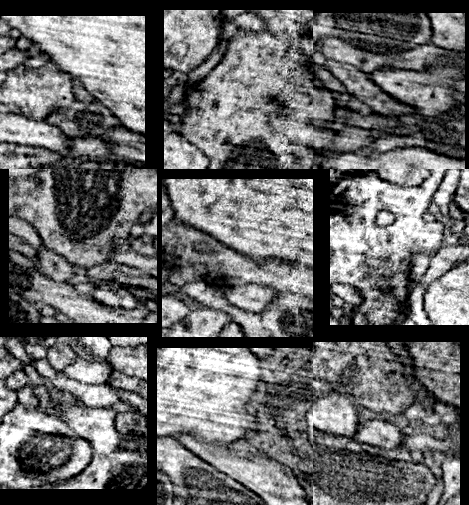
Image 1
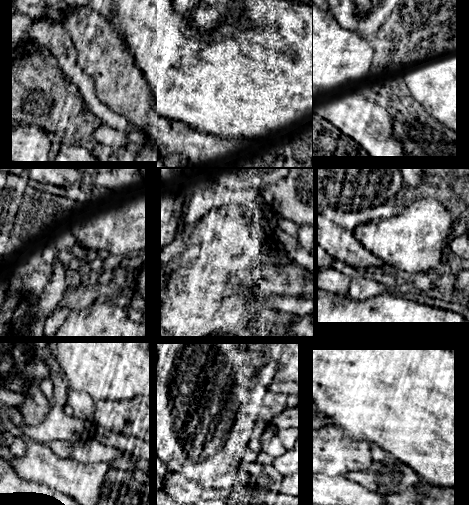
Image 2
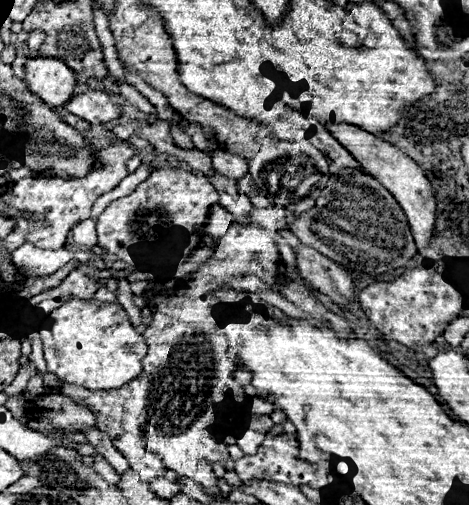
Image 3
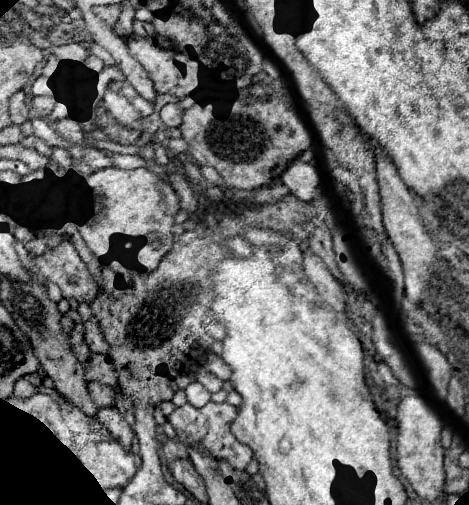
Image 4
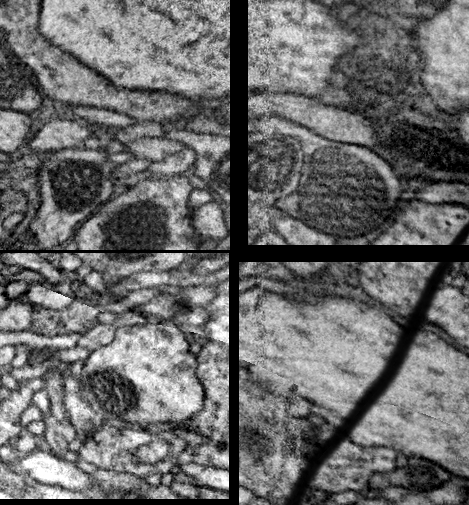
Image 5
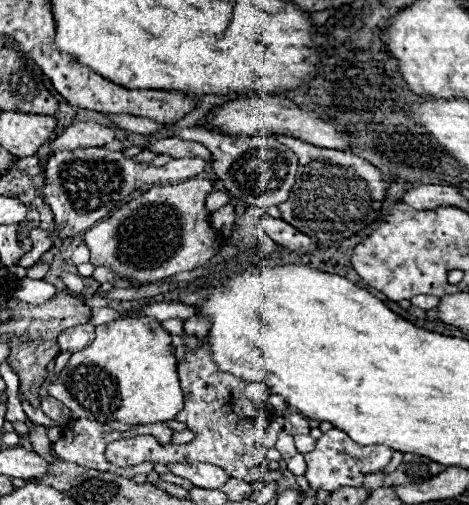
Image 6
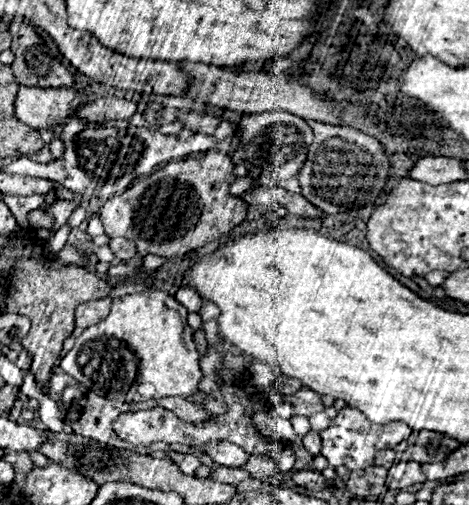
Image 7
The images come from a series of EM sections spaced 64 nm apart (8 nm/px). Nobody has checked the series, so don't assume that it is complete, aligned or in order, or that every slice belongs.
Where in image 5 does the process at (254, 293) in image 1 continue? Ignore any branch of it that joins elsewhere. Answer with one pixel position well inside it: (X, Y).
(179, 163)

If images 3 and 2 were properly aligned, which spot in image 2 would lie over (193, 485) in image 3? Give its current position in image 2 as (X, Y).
(244, 498)

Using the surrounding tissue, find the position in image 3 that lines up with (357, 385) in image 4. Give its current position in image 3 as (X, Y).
(381, 366)

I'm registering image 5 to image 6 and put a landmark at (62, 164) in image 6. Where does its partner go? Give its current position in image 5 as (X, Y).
(48, 161)

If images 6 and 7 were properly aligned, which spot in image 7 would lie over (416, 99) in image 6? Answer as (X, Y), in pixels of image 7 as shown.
(432, 76)

